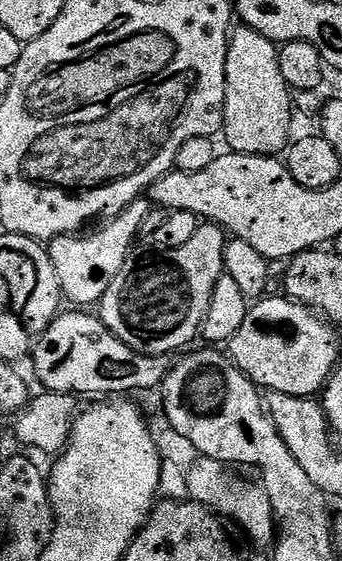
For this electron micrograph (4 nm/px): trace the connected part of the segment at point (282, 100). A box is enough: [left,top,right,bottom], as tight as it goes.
[222,26,294,157]

